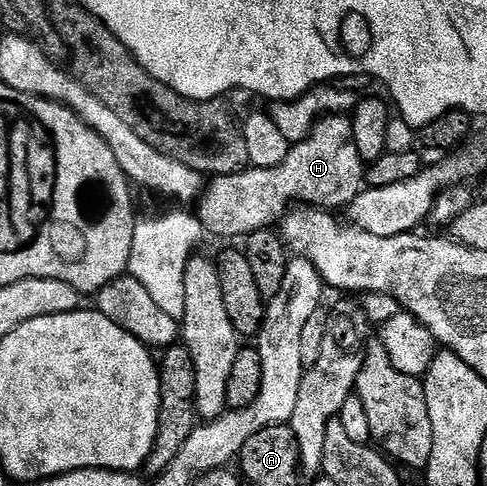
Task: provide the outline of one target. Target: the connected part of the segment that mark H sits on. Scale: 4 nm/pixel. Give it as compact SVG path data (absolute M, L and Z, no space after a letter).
M333 114L328 118L318 120L317 125L313 127L312 134L306 140L292 145L287 158L278 168L250 166L237 176L210 179L199 197L199 205L201 204L199 219L206 233L213 235L214 232L217 236L244 238L251 232L260 232L276 225L294 202L301 206L312 206L326 210L338 210L337 208L341 207L344 209L352 204L356 196L363 191L366 167L366 161L362 160L359 150L353 145L352 119L341 114Z

